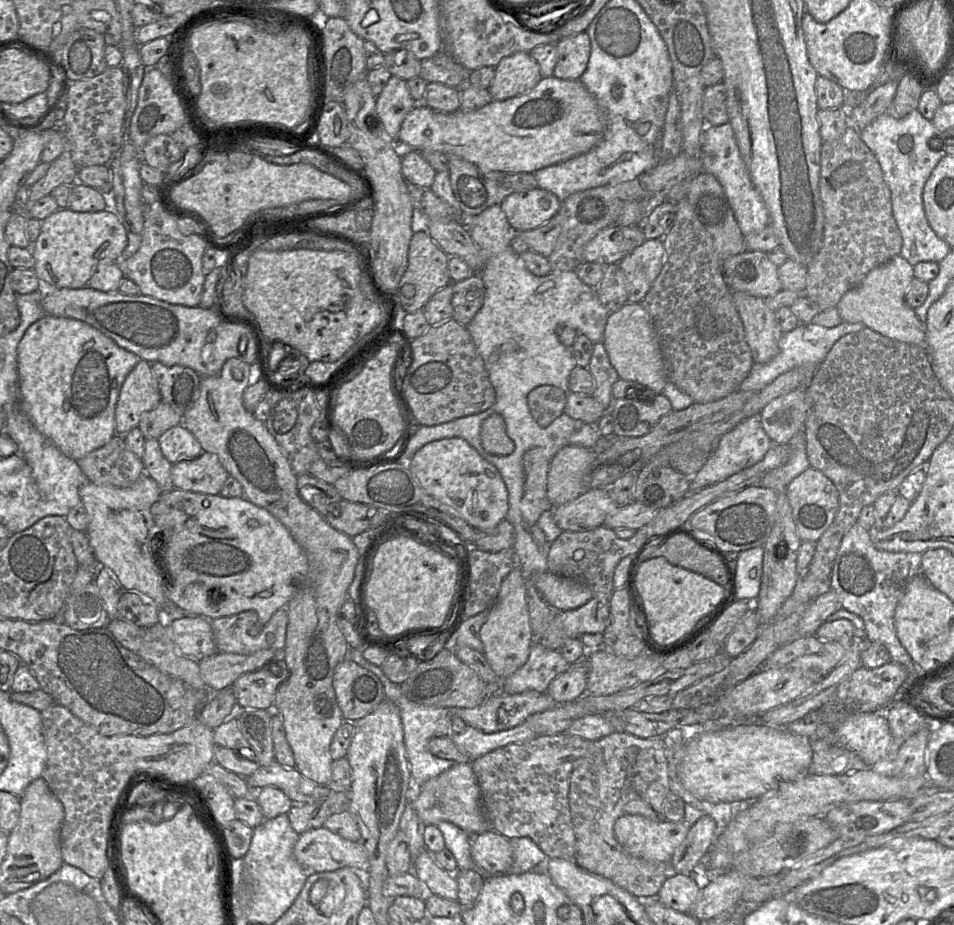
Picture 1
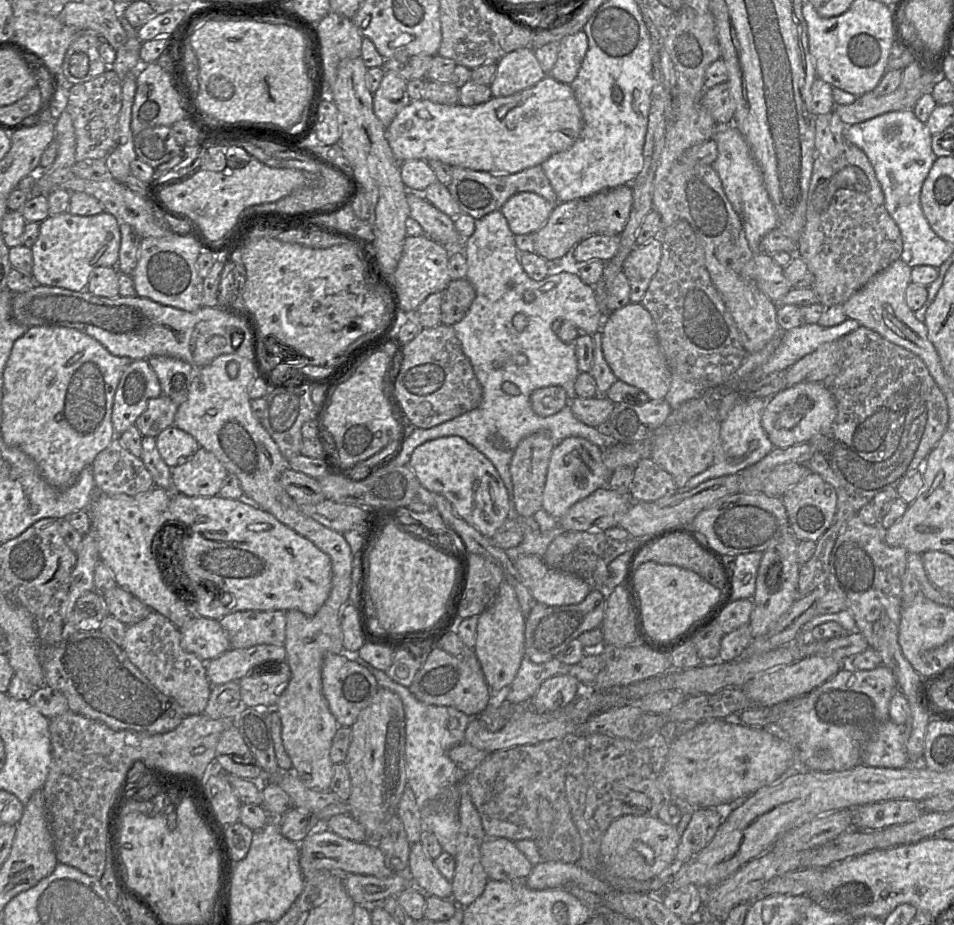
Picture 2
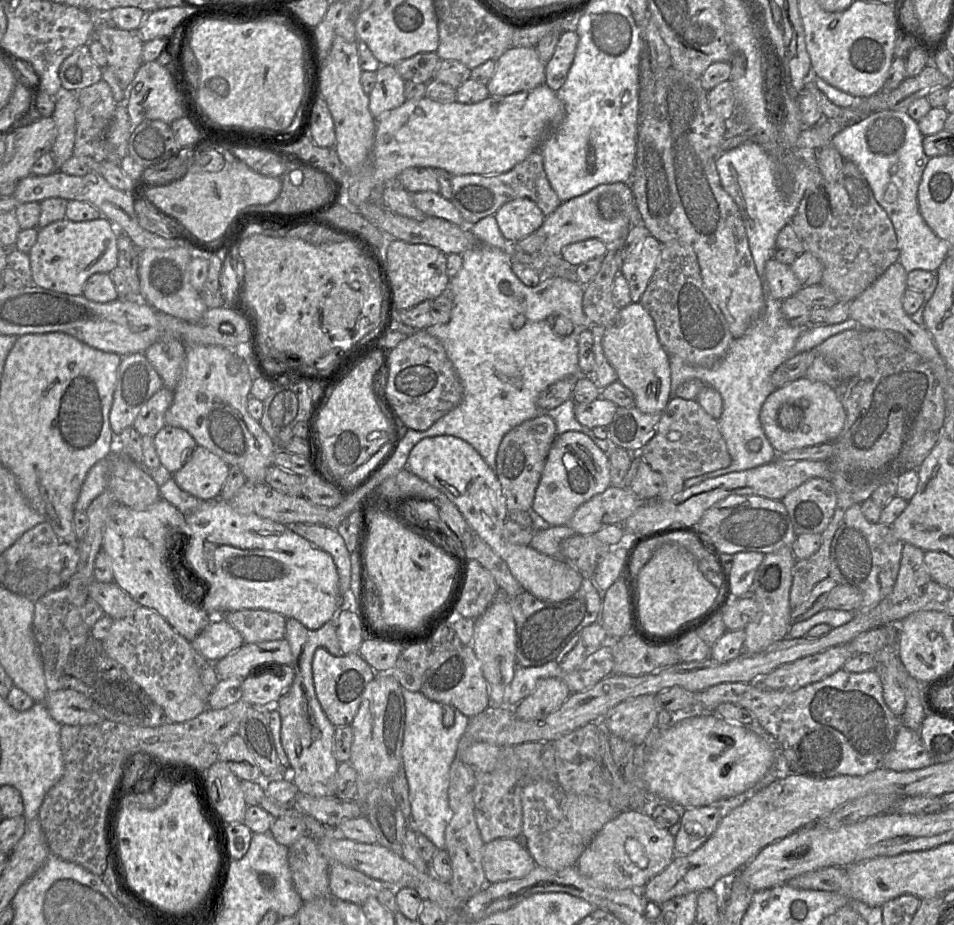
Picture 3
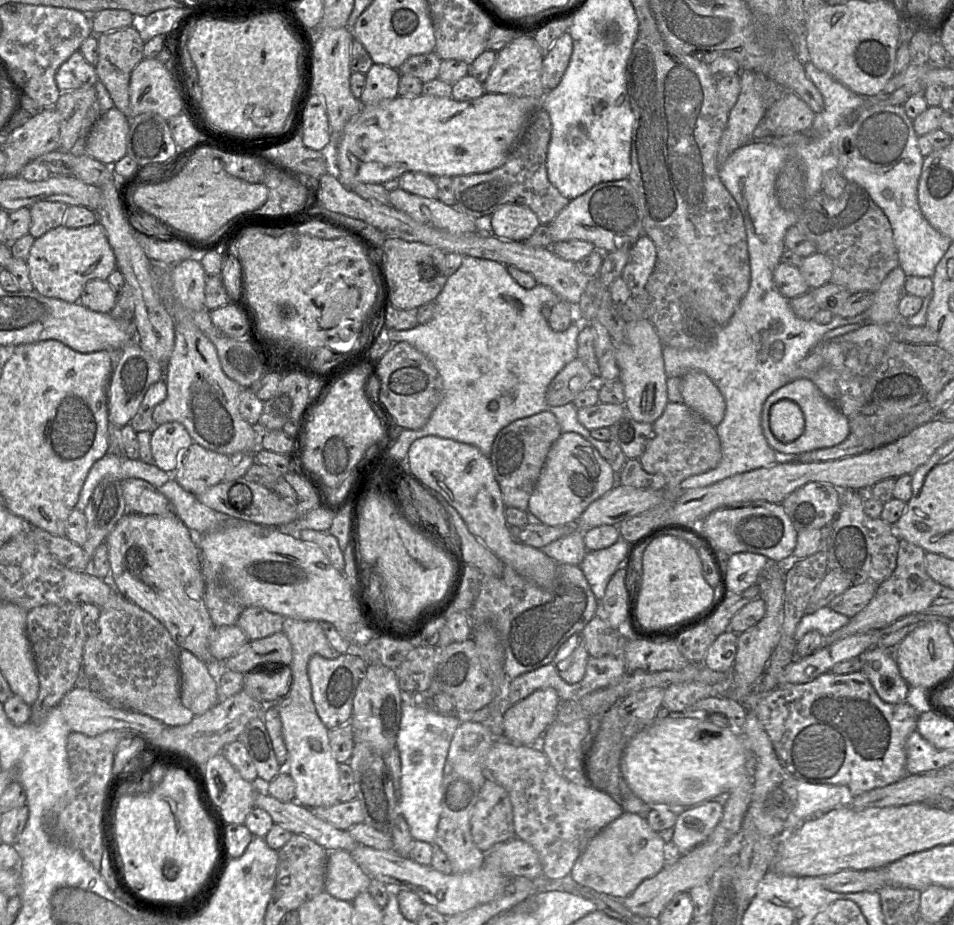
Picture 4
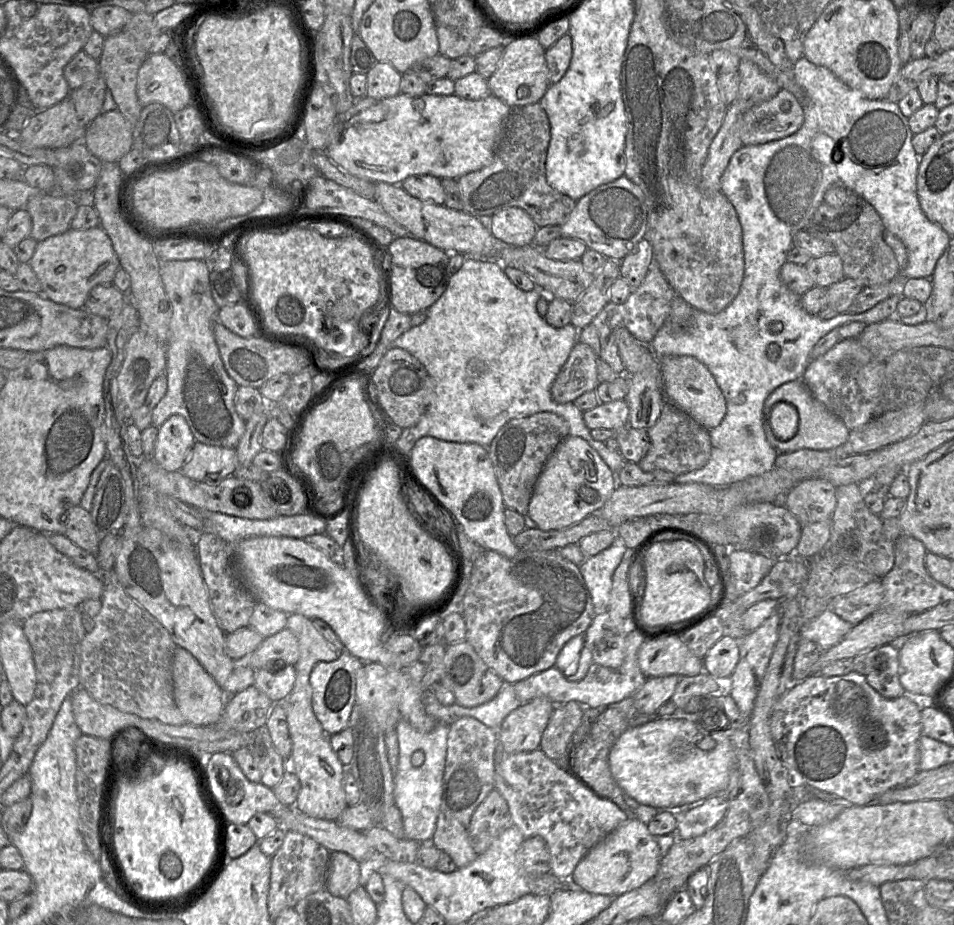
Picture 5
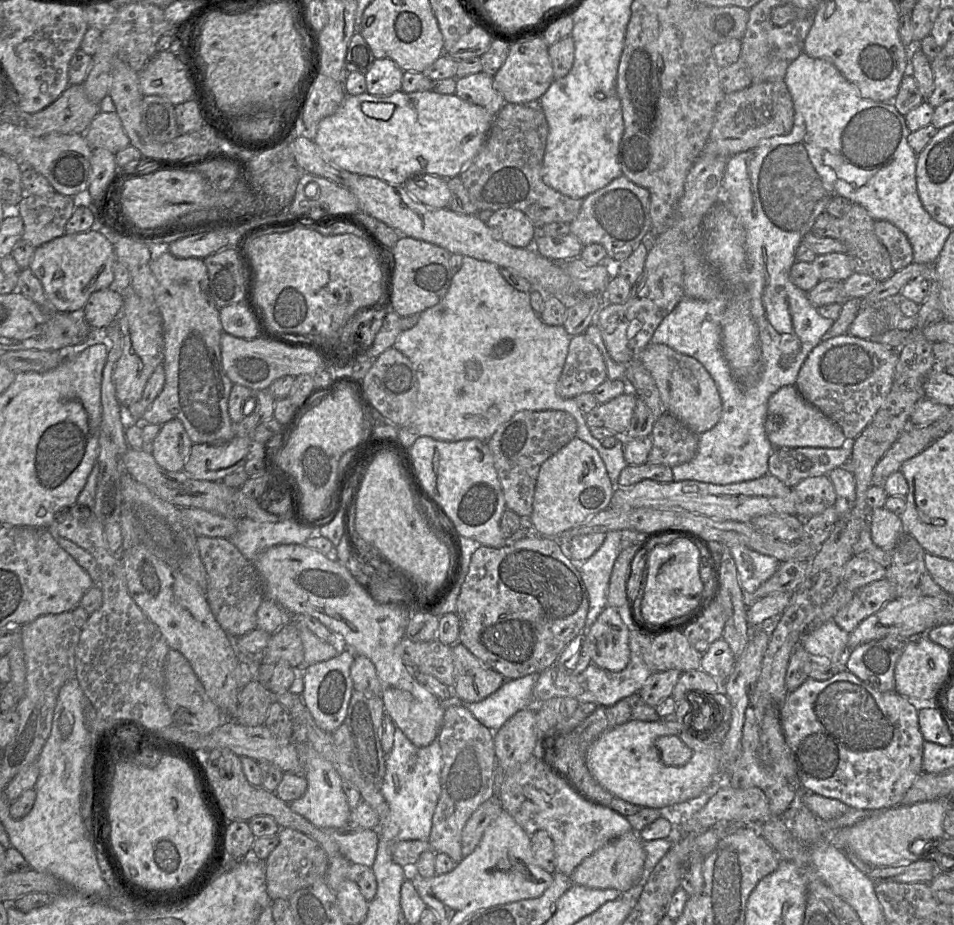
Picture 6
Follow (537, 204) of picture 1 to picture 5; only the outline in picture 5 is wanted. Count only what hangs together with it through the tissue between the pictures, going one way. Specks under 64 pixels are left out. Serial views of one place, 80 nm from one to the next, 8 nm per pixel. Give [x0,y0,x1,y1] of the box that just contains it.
[491,207,538,247]

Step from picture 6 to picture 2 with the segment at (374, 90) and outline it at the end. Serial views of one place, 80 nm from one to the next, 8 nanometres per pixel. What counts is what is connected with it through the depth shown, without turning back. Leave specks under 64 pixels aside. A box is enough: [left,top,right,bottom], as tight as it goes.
[373,70,410,129]

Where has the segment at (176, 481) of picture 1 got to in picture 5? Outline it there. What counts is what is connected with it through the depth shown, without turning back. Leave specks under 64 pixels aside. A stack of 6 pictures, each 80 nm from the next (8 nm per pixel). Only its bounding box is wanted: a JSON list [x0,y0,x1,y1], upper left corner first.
[181,442,238,483]

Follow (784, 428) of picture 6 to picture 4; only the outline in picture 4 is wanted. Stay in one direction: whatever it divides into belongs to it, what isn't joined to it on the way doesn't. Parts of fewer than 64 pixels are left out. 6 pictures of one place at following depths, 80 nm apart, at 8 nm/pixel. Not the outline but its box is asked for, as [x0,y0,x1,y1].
[761,378,850,456]

